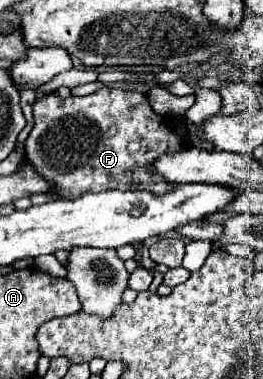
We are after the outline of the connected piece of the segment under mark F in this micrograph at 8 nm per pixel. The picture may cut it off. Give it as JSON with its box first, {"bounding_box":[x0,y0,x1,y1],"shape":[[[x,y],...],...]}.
{"bounding_box":[26,88,182,198],"shape":[[[102,88],[90,96],[70,96],[62,100],[58,94],[46,94],[42,98],[36,98],[32,104],[34,112],[34,128],[26,140],[26,158],[44,174],[50,178],[50,182],[56,182],[60,186],[60,196],[74,198],[84,192],[100,192],[106,188],[118,188],[118,190],[152,190],[152,192],[164,192],[168,190],[168,182],[162,178],[150,178],[150,174],[128,174],[128,170],[136,170],[140,164],[152,162],[152,158],[158,158],[164,154],[164,150],[180,150],[182,140],[174,134],[174,124],[166,118],[158,116],[150,104],[146,94],[138,92],[124,92],[116,88]]]}

